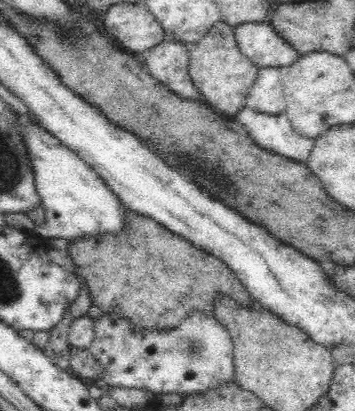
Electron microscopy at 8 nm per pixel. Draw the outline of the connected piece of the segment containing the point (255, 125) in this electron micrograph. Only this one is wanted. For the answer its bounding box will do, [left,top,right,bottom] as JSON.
[234,106,314,163]

